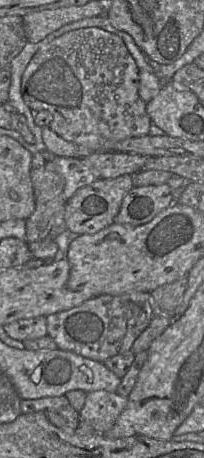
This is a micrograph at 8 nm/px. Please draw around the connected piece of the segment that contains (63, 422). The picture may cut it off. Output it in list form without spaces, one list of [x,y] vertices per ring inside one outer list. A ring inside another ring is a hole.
[[[65,395],[22,399],[20,408],[23,414],[44,413],[54,426],[65,431],[75,431],[78,426],[79,413],[71,406]]]

